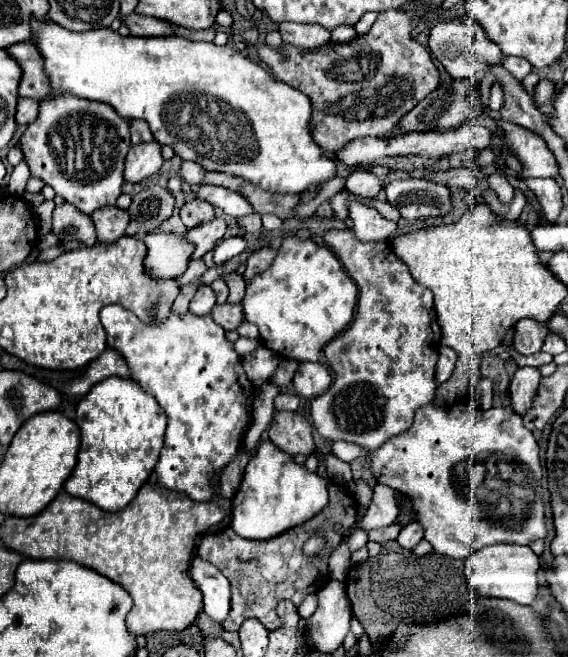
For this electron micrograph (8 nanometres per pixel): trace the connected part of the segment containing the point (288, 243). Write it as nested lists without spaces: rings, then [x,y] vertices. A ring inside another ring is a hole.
[[[290,236],[290,238],[284,238],[272,266],[260,276],[256,276],[246,286],[244,316],[248,322],[258,326],[264,346],[274,350],[278,356],[298,360],[298,362],[304,362],[304,360],[316,362],[320,356],[320,350],[336,334],[340,334],[346,328],[346,324],[352,320],[354,306],[356,306],[356,294],[358,292],[356,292],[354,282],[346,276],[338,258],[328,246]]]

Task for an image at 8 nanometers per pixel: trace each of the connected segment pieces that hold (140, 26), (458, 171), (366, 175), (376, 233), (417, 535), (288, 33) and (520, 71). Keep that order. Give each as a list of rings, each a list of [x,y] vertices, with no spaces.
[[[132,14],[122,20],[128,24],[132,36],[152,38],[152,36],[174,36],[176,34],[176,24],[164,24],[164,20],[152,20],[140,14]]]
[[[450,168],[446,172],[430,172],[426,176],[426,180],[438,182],[438,184],[446,184],[446,186],[464,186],[466,190],[470,190],[476,182],[480,182],[476,176],[470,174],[470,170],[466,168]]]
[[[354,170],[346,180],[346,190],[352,194],[358,194],[358,196],[376,198],[378,192],[382,190],[382,182],[376,174],[372,174],[368,170]]]
[[[352,202],[348,208],[348,216],[354,222],[354,234],[364,242],[390,242],[396,232],[396,222],[386,220],[378,210]]]
[[[410,522],[408,526],[402,528],[402,532],[398,536],[398,542],[400,542],[400,546],[412,550],[422,538],[424,538],[424,530],[420,528],[420,522]]]
[[[280,24],[280,34],[284,44],[290,44],[300,50],[314,50],[330,42],[330,32],[318,24]]]
[[[504,58],[502,60],[502,66],[506,70],[510,70],[518,80],[522,80],[532,70],[532,66],[524,58]]]

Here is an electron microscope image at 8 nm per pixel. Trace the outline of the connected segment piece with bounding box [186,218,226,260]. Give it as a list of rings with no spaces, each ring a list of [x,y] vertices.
[[[214,218],[206,224],[200,224],[192,230],[186,232],[186,240],[194,246],[194,252],[192,252],[192,260],[198,260],[202,258],[218,238],[222,238],[226,232],[226,222],[222,218]]]

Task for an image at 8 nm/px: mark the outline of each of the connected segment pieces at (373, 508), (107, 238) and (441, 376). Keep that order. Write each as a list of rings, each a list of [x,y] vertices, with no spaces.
[[[376,484],[372,504],[368,506],[366,516],[356,524],[356,528],[372,530],[372,528],[390,526],[396,522],[398,514],[400,514],[400,508],[396,500],[396,490],[388,488],[386,484]]]
[[[104,206],[90,214],[94,228],[96,228],[96,244],[112,244],[120,236],[124,236],[124,230],[128,226],[128,212],[120,210],[118,206]]]
[[[448,346],[440,348],[440,358],[438,358],[438,366],[436,366],[436,382],[438,384],[442,384],[450,378],[456,360],[458,360],[458,356],[452,348],[448,348]]]

